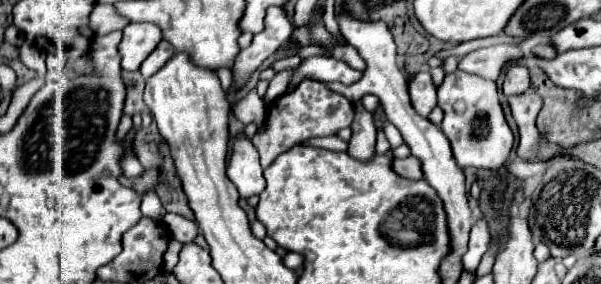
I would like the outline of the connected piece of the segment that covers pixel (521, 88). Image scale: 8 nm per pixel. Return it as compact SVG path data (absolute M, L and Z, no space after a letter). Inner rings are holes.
M513 65L509 67L505 81L503 81L503 93L505 97L513 97L513 95L521 95L531 87L531 79L529 79L529 71L523 65Z

